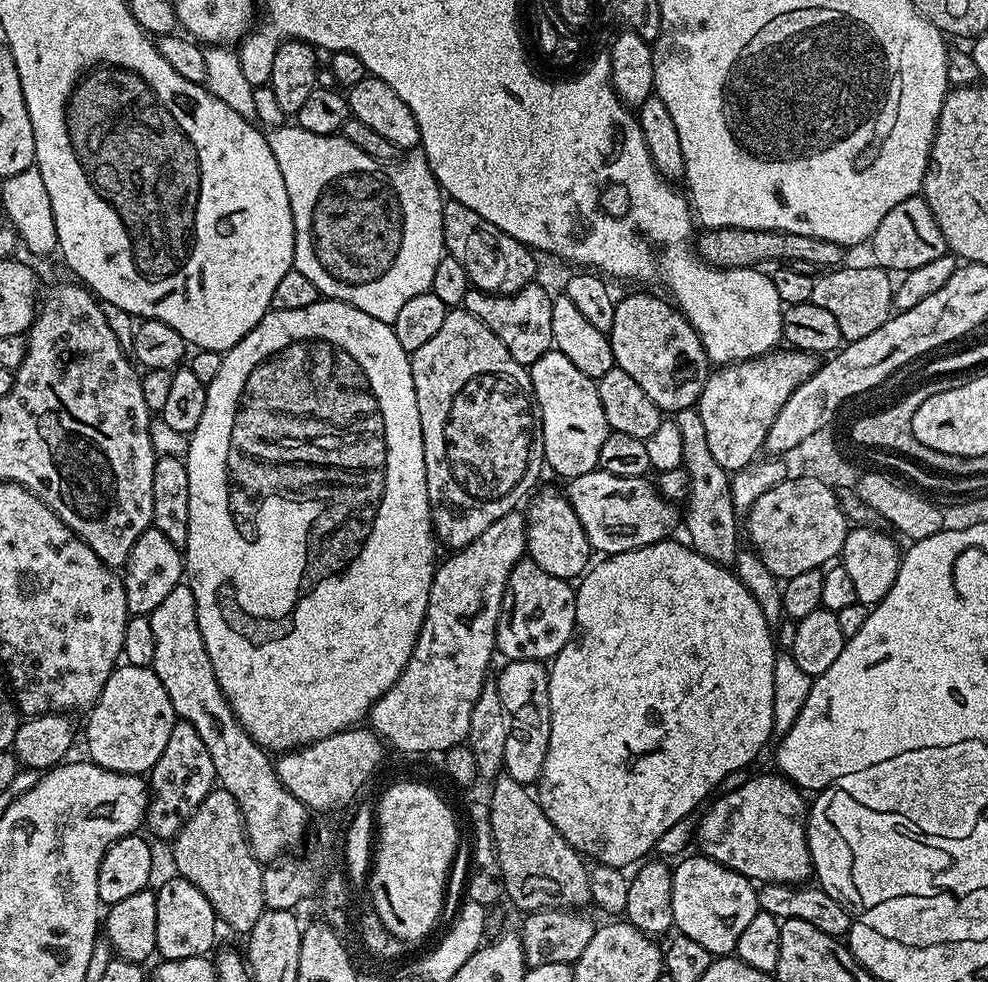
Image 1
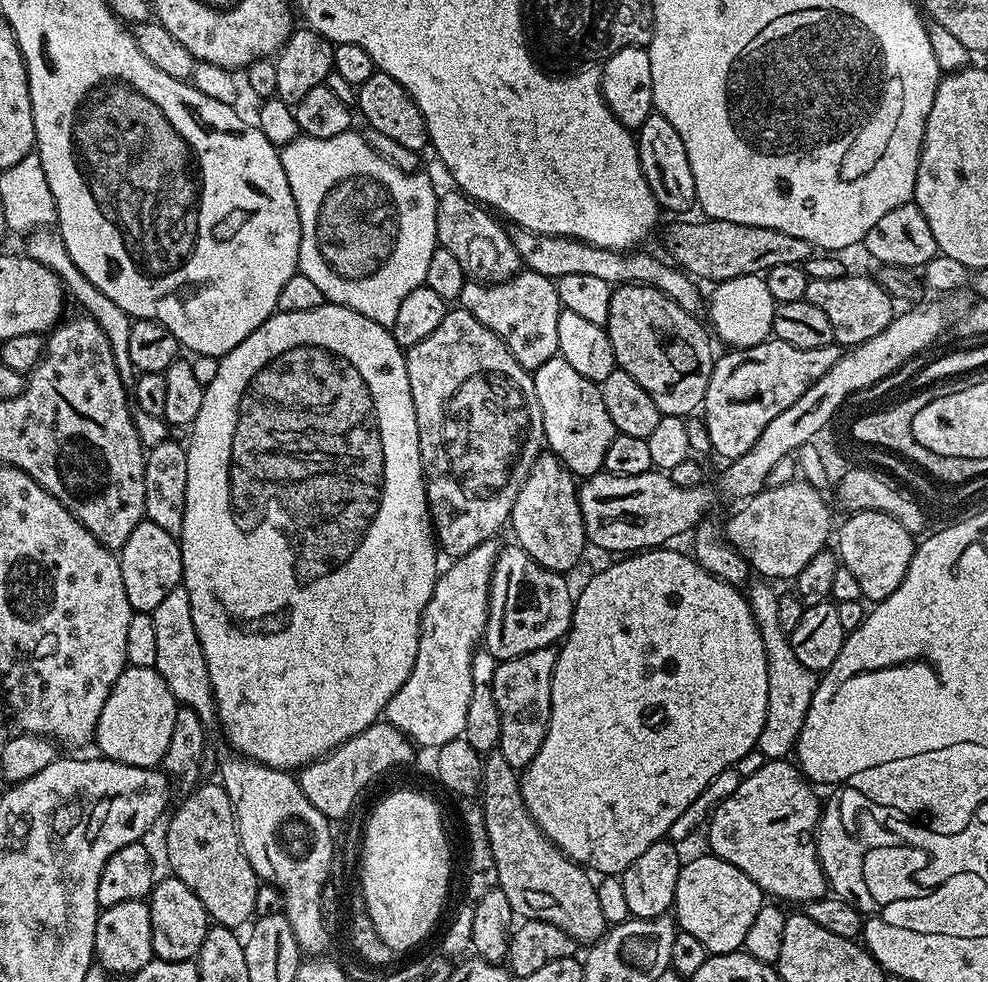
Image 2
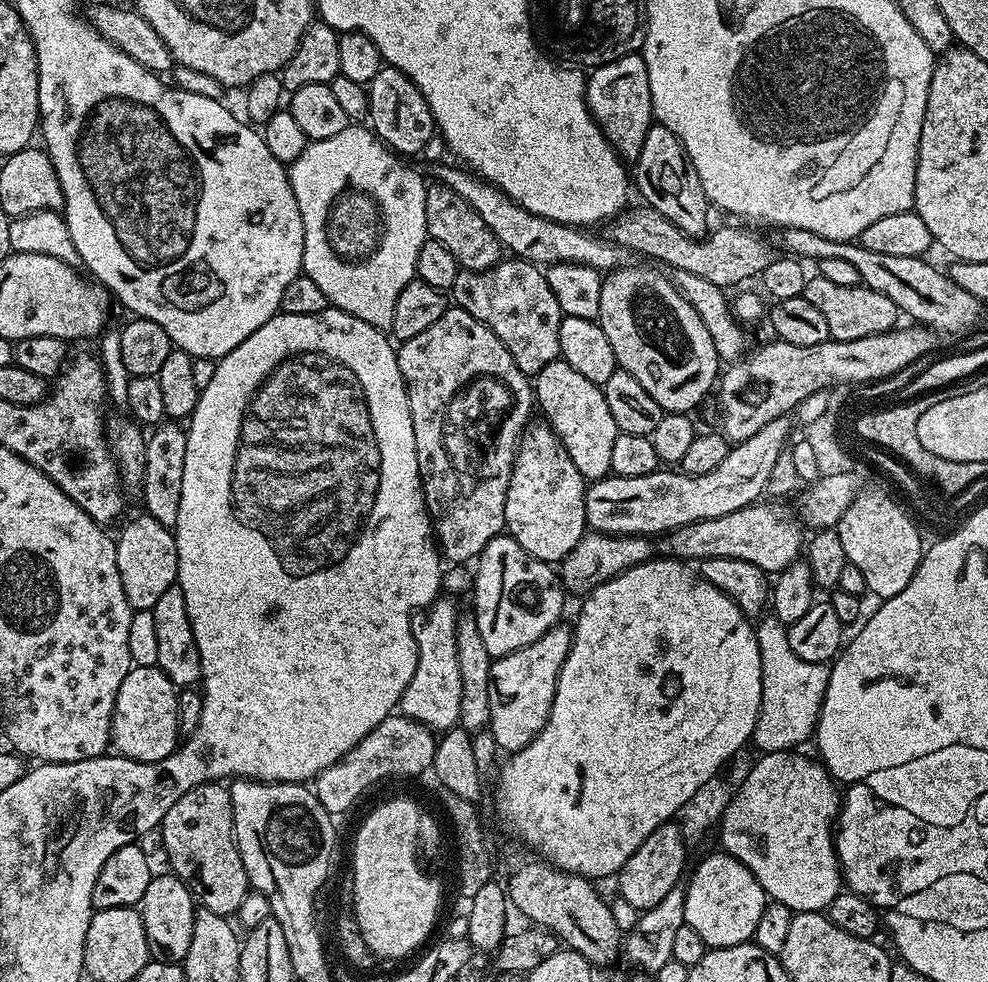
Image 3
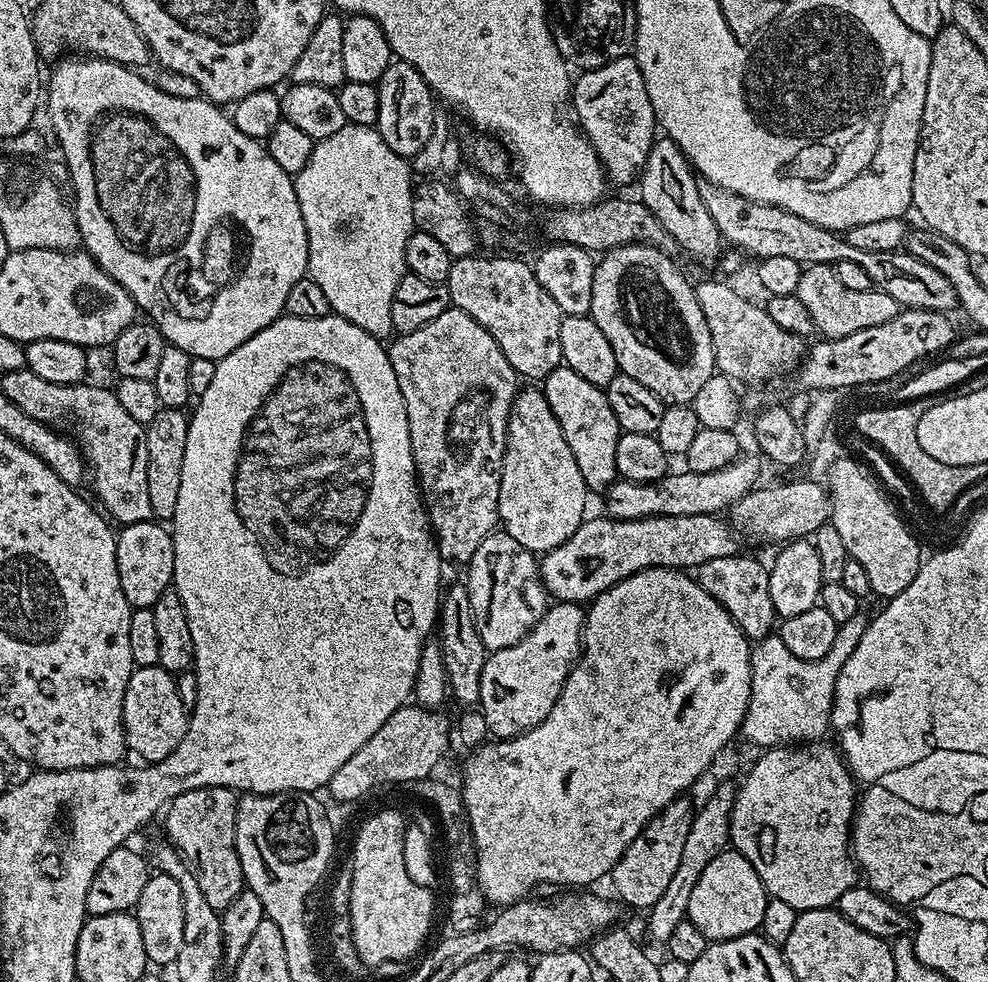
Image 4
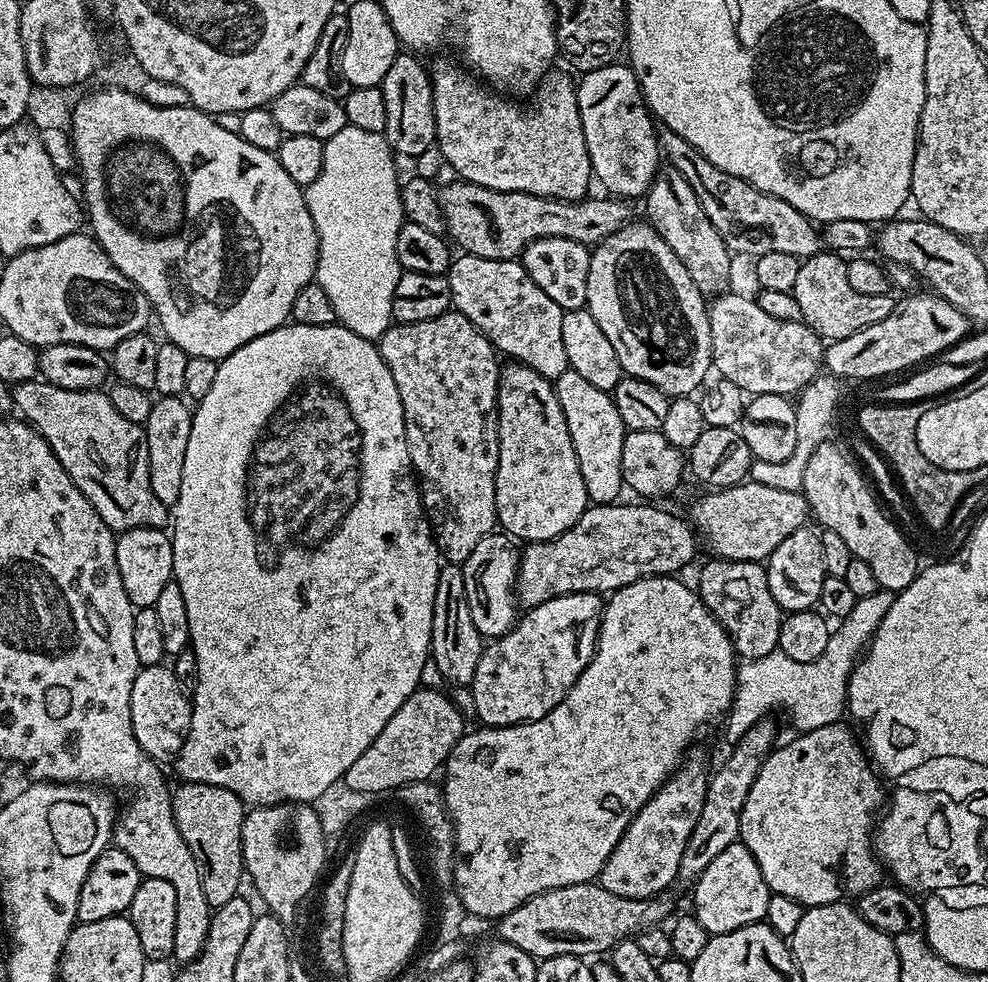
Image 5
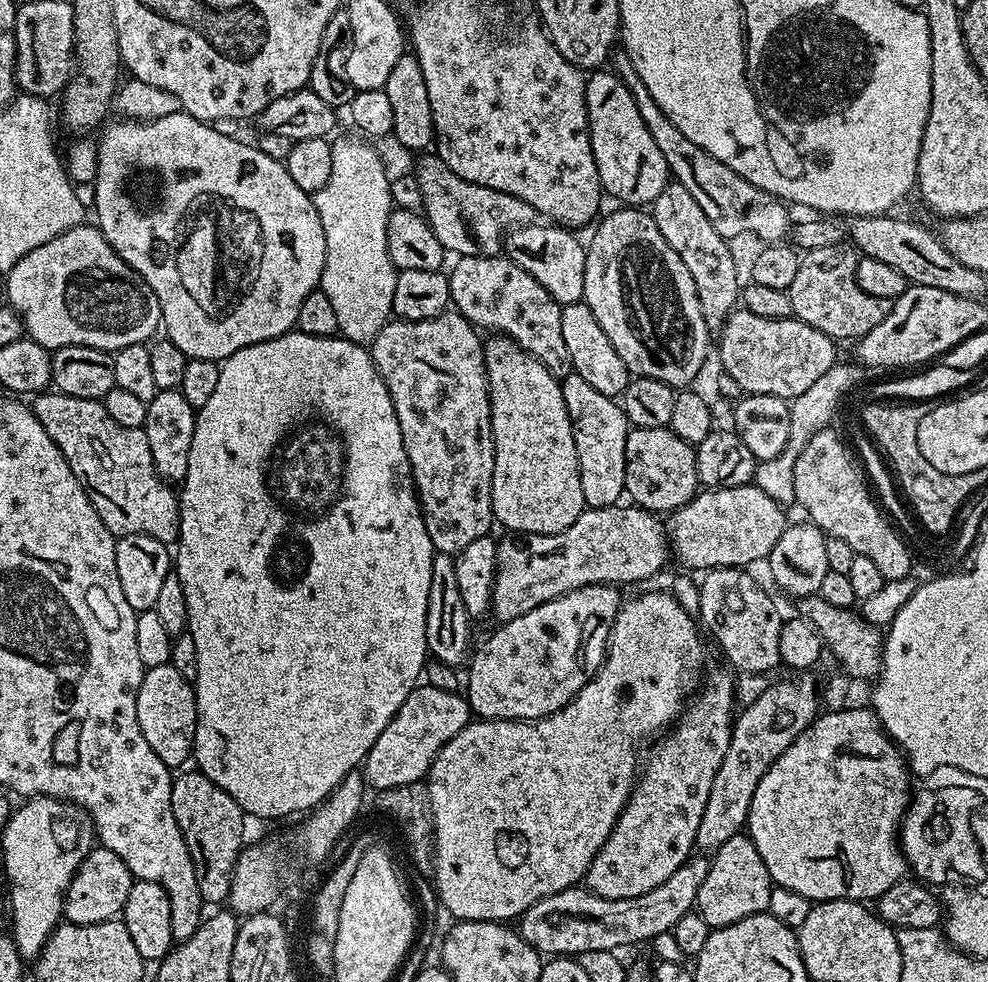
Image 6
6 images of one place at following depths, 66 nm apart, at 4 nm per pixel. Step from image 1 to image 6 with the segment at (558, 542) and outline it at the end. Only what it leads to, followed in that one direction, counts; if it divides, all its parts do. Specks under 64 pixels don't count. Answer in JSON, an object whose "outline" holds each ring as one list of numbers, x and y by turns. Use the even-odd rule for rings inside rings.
{"outline":[[492,334,489,337,484,340,484,365,488,375,488,397,490,398,490,414,492,415,492,441,496,447,494,450,494,474,492,475,492,515,499,527,501,524,504,530,512,534,542,534,543,536,558,534,562,530,566,530,566,526,570,526,586,508,584,495,582,494,578,450,574,442,574,430,568,417,566,402,562,398,561,381,554,374,550,374,550,370,546,370,546,366,542,366,542,362,538,362,538,358,534,358,526,350,522,350,522,346,515,344,508,336]]}

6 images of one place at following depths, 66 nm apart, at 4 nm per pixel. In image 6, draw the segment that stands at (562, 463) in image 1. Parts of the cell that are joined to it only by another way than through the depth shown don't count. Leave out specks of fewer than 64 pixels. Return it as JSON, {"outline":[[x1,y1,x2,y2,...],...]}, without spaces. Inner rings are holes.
{"outline":[[575,374,563,377,560,389,574,430,585,505,588,508,619,505,620,496,625,495,626,438,630,431,623,407,613,397,598,394,598,390,594,390,586,378]]}

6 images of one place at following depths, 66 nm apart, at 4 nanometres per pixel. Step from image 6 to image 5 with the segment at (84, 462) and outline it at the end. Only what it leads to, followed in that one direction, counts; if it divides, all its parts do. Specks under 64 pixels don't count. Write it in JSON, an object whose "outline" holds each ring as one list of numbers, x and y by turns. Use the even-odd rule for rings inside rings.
{"outline":[[37,378,11,385,10,395,13,409,35,428,48,443,50,450,54,450,58,462,62,462,62,466,70,474,74,486,82,490,102,522,106,522,113,533,129,532,135,528,164,528,169,523,169,505,158,502,158,498,154,498,154,490,150,490,150,466,143,427,134,422,126,422,126,418,122,418,122,414,114,410,114,402,110,402,107,391,94,388,62,390,62,386,54,386]]}

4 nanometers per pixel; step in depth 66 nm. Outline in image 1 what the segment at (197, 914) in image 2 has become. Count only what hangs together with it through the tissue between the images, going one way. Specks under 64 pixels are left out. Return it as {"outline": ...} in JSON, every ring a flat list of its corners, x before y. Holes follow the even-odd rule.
{"outline":[[179,874,173,877,173,880,166,881,161,888,155,889,158,906,156,951,164,960,208,956,217,947,215,946,216,928,218,929,216,912,210,906,210,902,206,902,206,894,202,894,202,890,194,886,194,882,184,879]]}

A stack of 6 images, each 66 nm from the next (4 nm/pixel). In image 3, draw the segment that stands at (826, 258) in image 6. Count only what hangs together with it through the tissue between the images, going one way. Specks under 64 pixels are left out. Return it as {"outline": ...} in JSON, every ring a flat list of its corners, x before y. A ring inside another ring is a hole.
{"outline":[[813,275,804,287,804,295,814,307,826,318,828,335,834,340,857,340,874,334,893,331,901,319,902,313,886,294,878,294,878,290,870,290,860,284,854,286,838,286,829,279]]}

